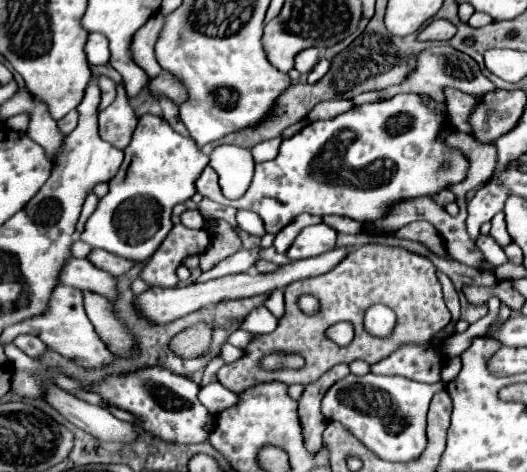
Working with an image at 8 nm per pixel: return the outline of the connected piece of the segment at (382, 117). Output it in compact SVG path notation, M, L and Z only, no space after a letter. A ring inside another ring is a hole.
M397 94L395 98L383 102L355 106L349 112L343 112L331 120L311 122L293 138L283 140L275 160L261 162L255 166L253 182L239 200L227 200L221 194L217 174L209 166L199 174L195 188L199 188L201 196L213 202L259 214L265 224L265 230L271 234L277 234L283 226L287 226L303 212L317 216L339 214L355 218L359 222L375 220L385 216L385 212L401 198L427 196L465 178L469 166L467 160L457 150L449 150L443 142L437 142L437 132L443 124L445 118L429 112L417 94Z

